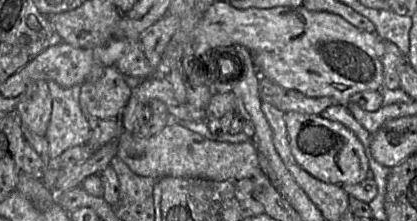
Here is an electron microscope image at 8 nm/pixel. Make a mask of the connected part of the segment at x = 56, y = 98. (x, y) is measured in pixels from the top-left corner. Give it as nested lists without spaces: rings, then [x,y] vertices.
[[[44,81],[50,91],[52,98],[51,119],[45,134],[49,144],[49,155],[51,159],[58,158],[65,150],[86,144],[91,137],[91,127],[87,117],[83,114],[80,103],[80,87],[62,87],[53,81]]]

